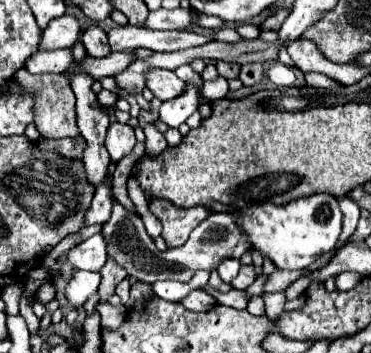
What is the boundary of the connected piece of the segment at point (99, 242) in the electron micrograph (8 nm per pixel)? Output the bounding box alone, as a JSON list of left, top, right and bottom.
[69,234,107,272]

